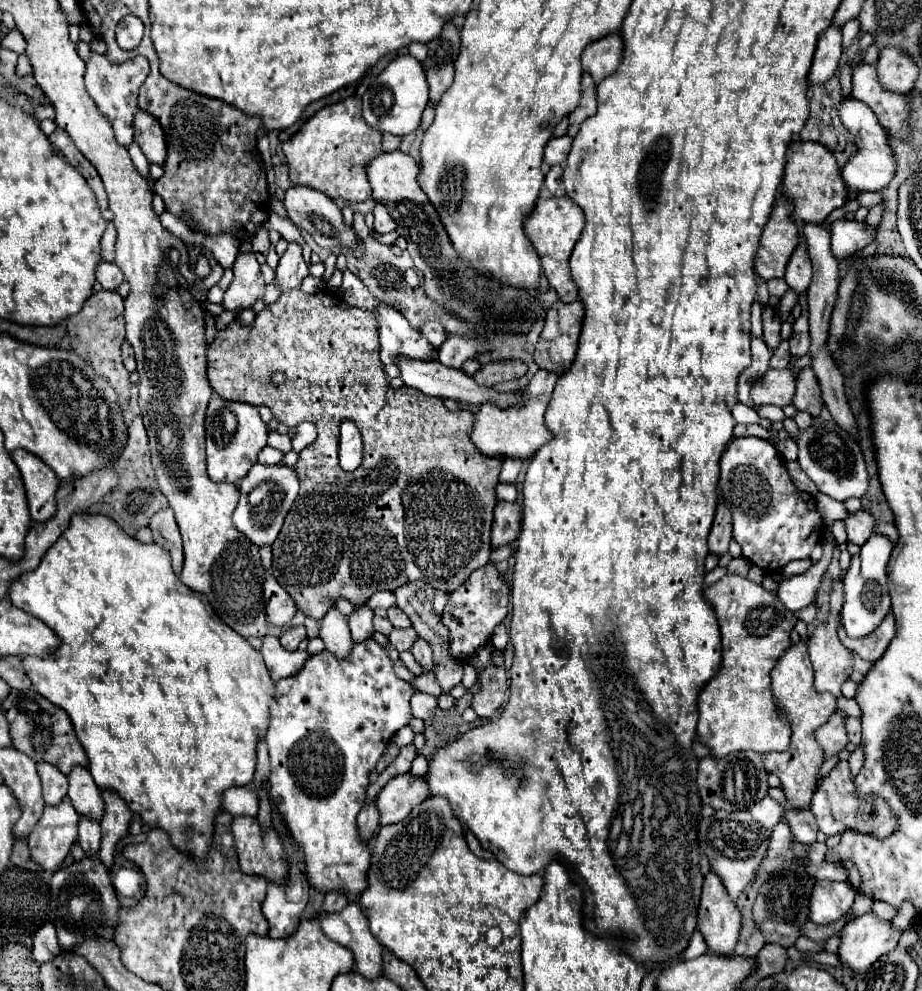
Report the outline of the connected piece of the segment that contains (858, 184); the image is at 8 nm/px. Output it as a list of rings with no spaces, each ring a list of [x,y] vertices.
[[[844,97],[838,105],[838,117],[842,125],[850,131],[858,145],[858,153],[846,163],[842,169],[842,179],[850,191],[880,191],[894,177],[894,155],[890,153],[890,145],[886,143],[886,131],[874,117],[874,113],[854,97]]]

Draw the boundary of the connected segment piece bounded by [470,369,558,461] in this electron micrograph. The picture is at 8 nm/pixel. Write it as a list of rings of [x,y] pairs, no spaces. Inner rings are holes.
[[[544,369],[536,371],[532,381],[526,387],[526,395],[522,395],[522,401],[516,407],[510,409],[498,409],[496,405],[484,403],[480,405],[480,411],[474,415],[474,425],[470,431],[470,439],[476,445],[478,451],[486,457],[514,457],[514,459],[530,459],[542,445],[546,445],[552,437],[552,433],[544,427],[544,411],[548,406],[548,401],[552,397],[552,389],[556,385],[558,375],[548,373]]]

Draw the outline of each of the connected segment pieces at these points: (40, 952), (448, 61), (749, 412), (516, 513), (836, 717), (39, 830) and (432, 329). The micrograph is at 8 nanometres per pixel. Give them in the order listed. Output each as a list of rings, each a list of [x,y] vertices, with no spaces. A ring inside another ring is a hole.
[[[44,921],[36,930],[34,935],[34,943],[32,943],[32,953],[36,963],[46,963],[50,959],[54,959],[60,953],[60,943],[56,937],[56,929],[52,921]]]
[[[448,23],[440,37],[428,43],[428,57],[424,61],[426,81],[430,85],[430,103],[438,103],[452,85],[454,61],[460,51],[460,35],[454,23]]]
[[[740,401],[734,405],[734,409],[732,409],[732,415],[734,415],[736,423],[758,423],[759,425],[762,425],[762,427],[771,430],[771,421],[763,421],[758,415],[756,415],[756,411],[754,411],[752,407],[748,407],[748,405],[742,405]]]
[[[498,501],[494,507],[492,521],[492,547],[508,545],[518,537],[520,531],[520,505]]]
[[[836,711],[828,719],[828,723],[822,725],[816,731],[816,741],[818,741],[818,745],[820,745],[826,759],[838,755],[848,743],[848,737],[846,737],[846,731],[844,731],[844,715]]]
[[[68,797],[60,805],[44,807],[40,821],[30,833],[30,855],[46,873],[56,873],[78,833],[78,813]]]
[[[426,321],[418,331],[420,331],[420,335],[426,337],[426,339],[430,341],[430,345],[436,347],[436,349],[438,349],[438,347],[444,343],[444,339],[446,339],[444,327],[442,327],[440,321]]]

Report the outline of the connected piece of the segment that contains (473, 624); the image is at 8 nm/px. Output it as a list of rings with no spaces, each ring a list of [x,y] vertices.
[[[486,563],[482,569],[476,569],[456,591],[448,593],[448,603],[446,603],[444,613],[442,613],[442,623],[450,631],[450,655],[458,661],[470,659],[476,653],[476,649],[484,647],[490,641],[490,637],[494,633],[494,627],[498,623],[502,623],[506,615],[508,615],[508,585],[506,585],[504,577],[496,571],[496,565]]]

